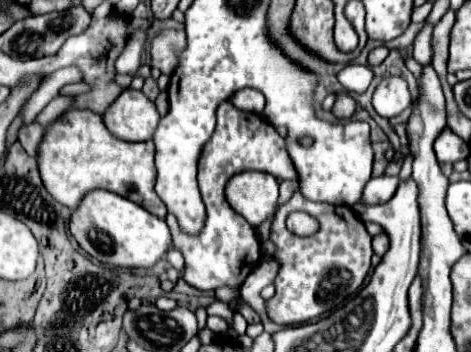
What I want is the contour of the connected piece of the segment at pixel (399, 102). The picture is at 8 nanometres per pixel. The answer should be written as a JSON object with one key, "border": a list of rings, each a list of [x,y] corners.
{"border":[[[398,76],[384,78],[372,96],[372,104],[376,112],[384,118],[398,116],[404,108],[410,106],[410,102],[412,98],[408,92],[408,84]]]}

